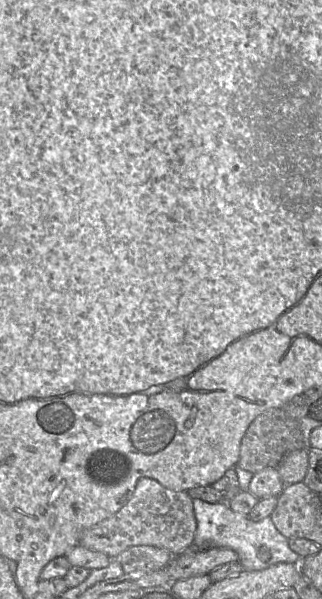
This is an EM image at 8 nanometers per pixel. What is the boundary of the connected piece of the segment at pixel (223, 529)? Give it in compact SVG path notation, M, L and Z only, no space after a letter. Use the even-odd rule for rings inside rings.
M194 498L193 507L196 517L193 546L197 550L214 547L230 548L238 554L238 561L246 571L262 570L280 562L300 564L303 559L289 547L288 539L275 527L270 516L253 521L247 515L233 511L223 501L209 503ZM262 546L267 547L271 553L268 561L262 561L258 556Z

